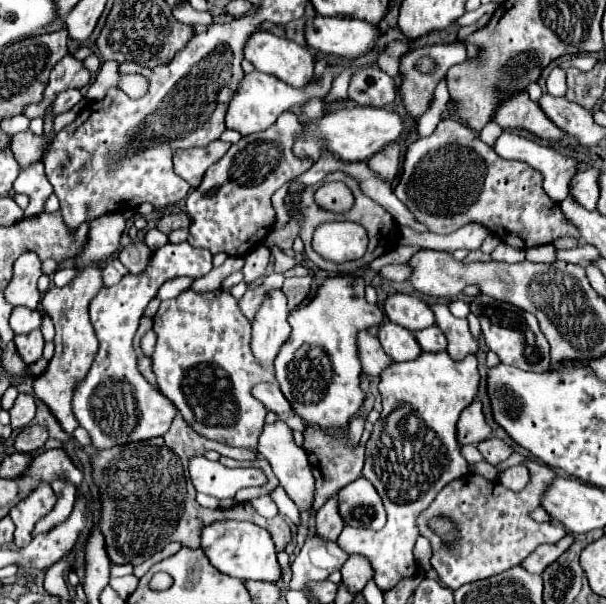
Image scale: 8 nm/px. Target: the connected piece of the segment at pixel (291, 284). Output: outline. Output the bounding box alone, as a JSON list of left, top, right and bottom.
[283,275,313,309]

